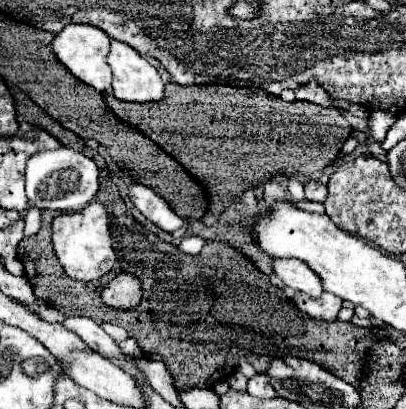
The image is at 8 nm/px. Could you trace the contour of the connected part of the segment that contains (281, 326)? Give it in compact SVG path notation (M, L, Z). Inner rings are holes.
M92 150L88 156L94 158L94 162L98 162L98 168L102 170L100 188L98 188L98 194L94 196L94 200L106 204L106 212L110 214L110 224L112 224L112 232L114 232L114 250L116 250L118 260L116 260L112 272L102 276L98 282L72 280L62 270L58 258L52 252L52 244L50 244L52 220L50 220L50 210L44 210L42 212L42 228L34 236L24 238L16 250L18 260L24 264L24 276L30 282L30 286L34 288L34 294L38 298L50 302L52 306L58 306L58 310L64 312L66 316L86 316L86 318L94 318L94 322L98 322L98 324L112 322L112 324L126 328L128 336L132 336L142 346L142 350L148 358L166 362L168 370L174 376L174 384L180 390L212 388L214 384L226 380L236 370L238 362L242 362L242 360L250 362L258 372L264 372L266 366L270 364L270 360L278 358L282 354L294 354L298 358L310 360L310 362L322 366L324 370L328 370L330 374L350 382L352 386L356 386L356 388L360 386L362 370L366 366L366 350L372 342L378 342L378 338L374 338L374 330L358 328L352 322L340 322L340 320L322 322L322 320L316 320L316 318L302 314L294 306L294 302L290 298L286 298L286 294L280 288L272 286L270 280L244 254L240 254L236 248L232 248L228 244L206 242L204 250L198 256L184 254L172 240L160 238L154 232L160 228L154 226L150 220L132 218L124 198L118 194L116 184L110 178L110 172L108 172L102 156ZM118 272L134 274L142 282L144 296L136 308L130 308L130 310L110 308L100 300L100 296L98 296L100 290Z

